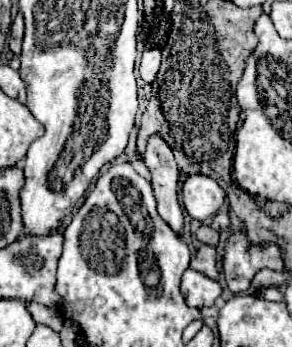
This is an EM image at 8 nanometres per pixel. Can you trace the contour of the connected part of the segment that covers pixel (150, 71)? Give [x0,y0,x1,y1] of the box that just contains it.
[141,48,161,82]

